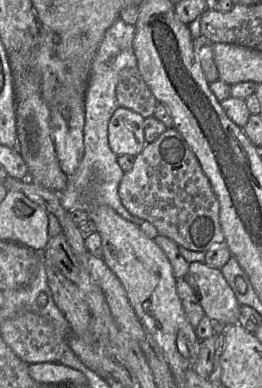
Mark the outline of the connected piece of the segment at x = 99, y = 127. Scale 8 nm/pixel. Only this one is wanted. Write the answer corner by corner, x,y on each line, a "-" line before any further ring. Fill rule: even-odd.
120,17
106,31
93,59
88,86
85,93
85,123
83,128
84,150
77,171
68,178
66,188
59,193
62,207
66,211
84,210
90,214
93,204
105,204
113,208
124,219
142,225
139,217
130,214
123,206
118,194
119,184
125,174
117,162
117,155
108,142
108,124
120,106
116,98
119,75
126,68
137,67
133,42
136,26
125,23
-
117,38
124,39
126,48
120,49

